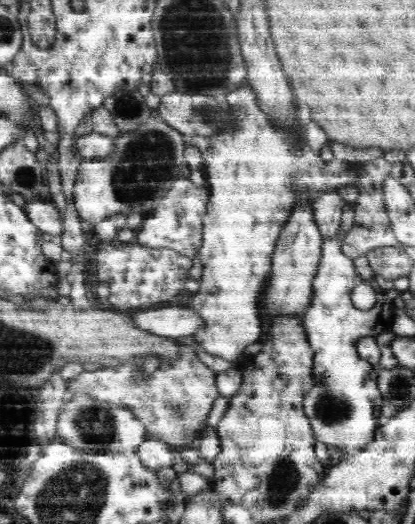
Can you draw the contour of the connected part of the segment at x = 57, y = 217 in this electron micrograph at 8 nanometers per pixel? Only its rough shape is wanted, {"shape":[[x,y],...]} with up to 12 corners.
{"shape":[[50,199],[24,211],[42,233],[63,235],[62,213]]}

